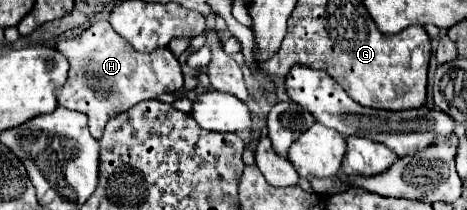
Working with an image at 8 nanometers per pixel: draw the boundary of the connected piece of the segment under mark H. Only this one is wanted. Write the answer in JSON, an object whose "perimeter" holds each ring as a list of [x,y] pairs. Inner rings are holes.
{"perimeter":[[[106,19],[96,21],[76,39],[58,41],[56,49],[62,51],[70,63],[68,81],[62,89],[58,89],[58,105],[86,113],[90,133],[96,139],[102,137],[104,125],[110,117],[128,111],[140,101],[156,99],[158,95],[184,87],[180,63],[170,49],[140,53],[124,41]]]}

